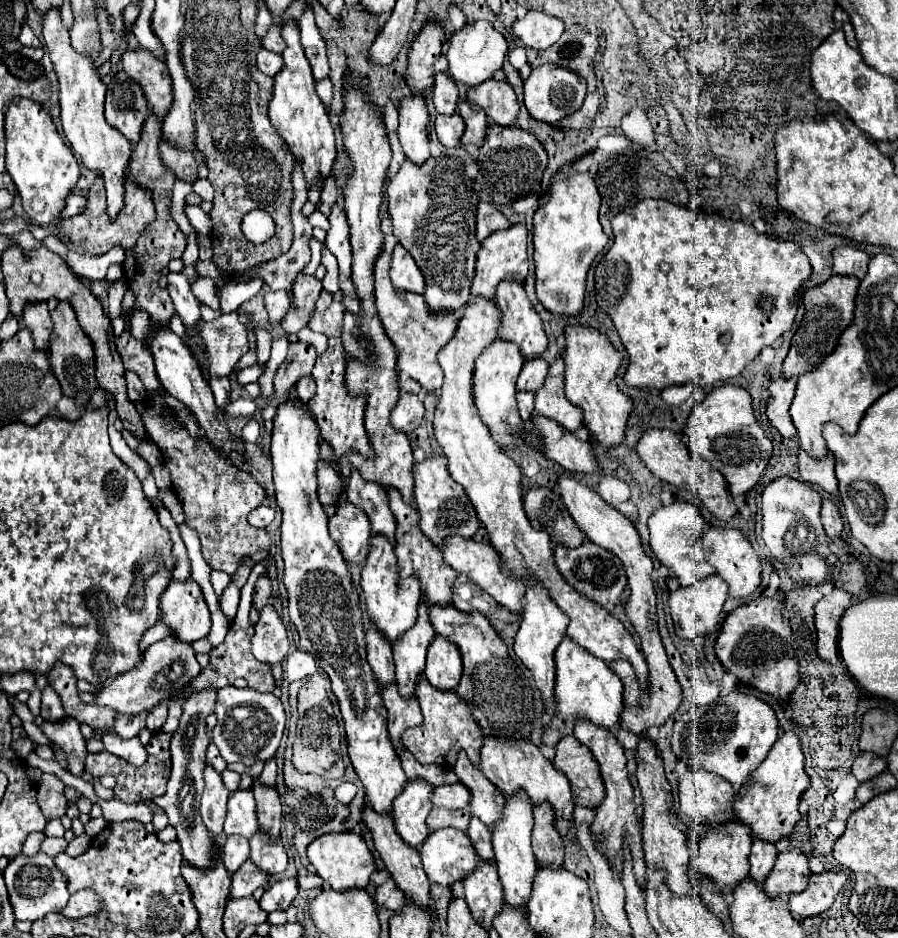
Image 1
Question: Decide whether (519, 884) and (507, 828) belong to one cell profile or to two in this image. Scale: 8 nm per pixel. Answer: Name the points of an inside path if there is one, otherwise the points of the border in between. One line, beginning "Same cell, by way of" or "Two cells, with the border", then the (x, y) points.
Same cell, by way of (501, 852)

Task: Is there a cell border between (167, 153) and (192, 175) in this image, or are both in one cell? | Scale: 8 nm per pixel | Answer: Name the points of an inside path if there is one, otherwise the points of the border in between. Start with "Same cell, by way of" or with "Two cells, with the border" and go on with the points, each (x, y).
Same cell, by way of (185, 177)

